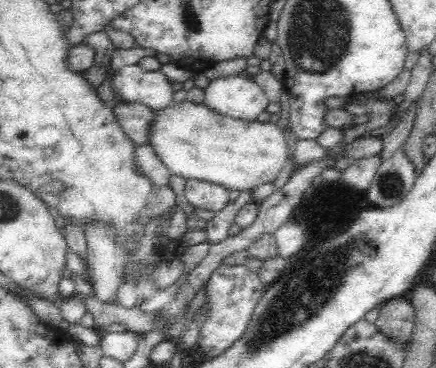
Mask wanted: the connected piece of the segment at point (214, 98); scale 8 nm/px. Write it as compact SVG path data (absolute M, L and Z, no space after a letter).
M241 74L214 78L204 88L205 105L215 113L239 120L257 121L269 102L261 86Z

